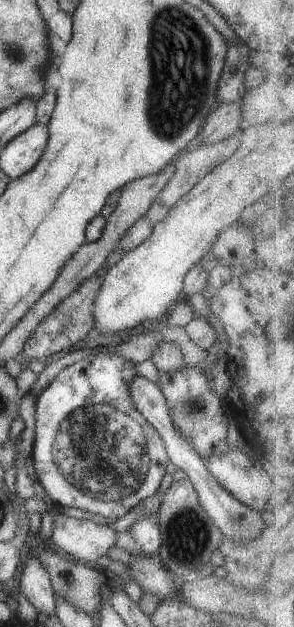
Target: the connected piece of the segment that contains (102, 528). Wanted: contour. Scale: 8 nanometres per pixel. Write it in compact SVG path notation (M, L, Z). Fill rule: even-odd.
M60 515L54 521L50 538L58 549L69 553L73 558L96 561L115 545L115 533L108 524L101 525L92 520Z

